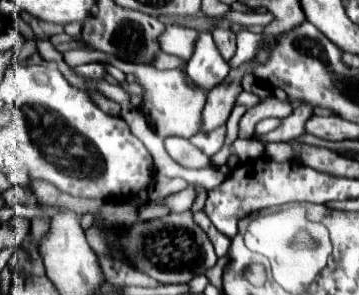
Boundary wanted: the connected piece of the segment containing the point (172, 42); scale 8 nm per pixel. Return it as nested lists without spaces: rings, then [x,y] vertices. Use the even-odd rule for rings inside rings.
[[[173,24],[173,26],[165,26],[165,32],[161,32],[157,42],[163,52],[181,56],[181,60],[185,60],[187,64],[189,56],[193,54],[193,44],[197,44],[197,36],[199,36],[197,30]]]

